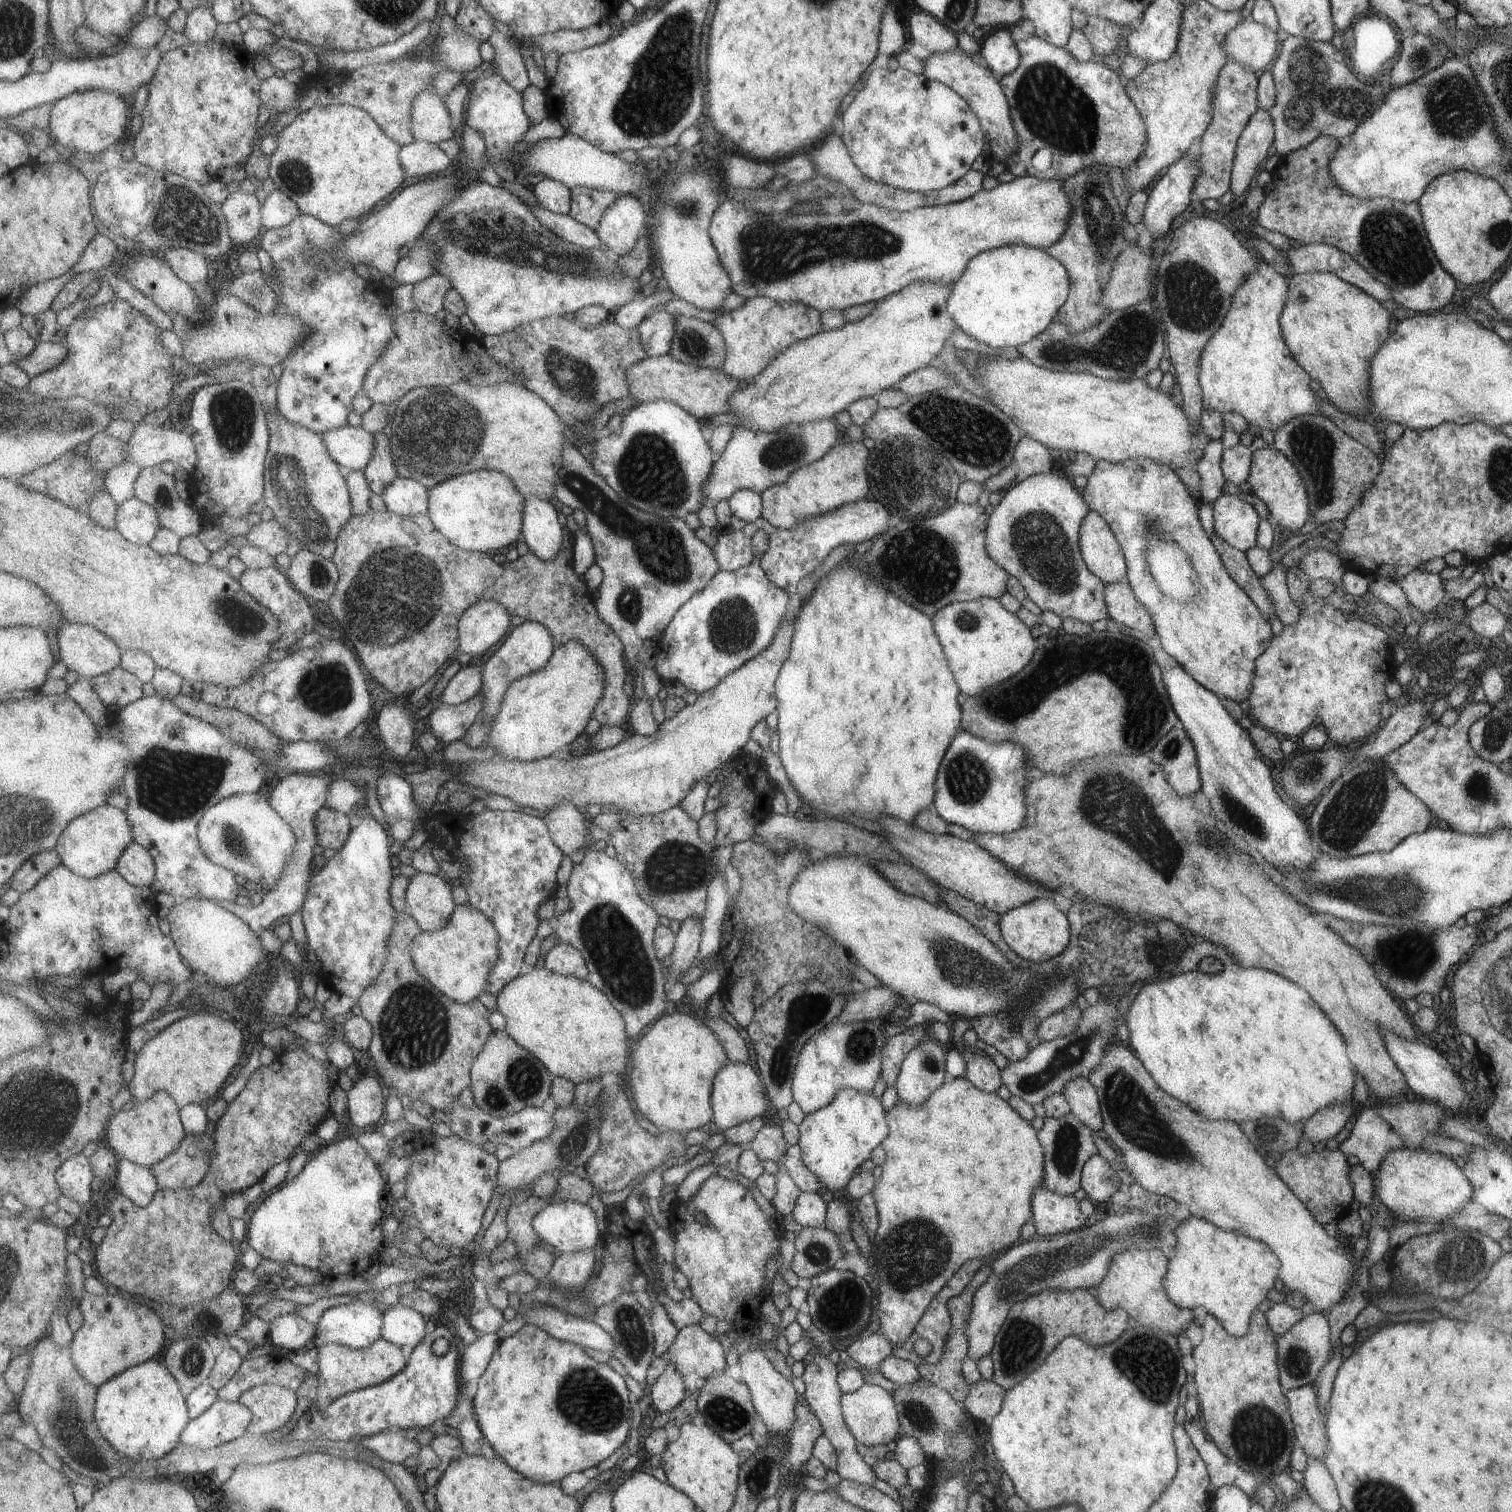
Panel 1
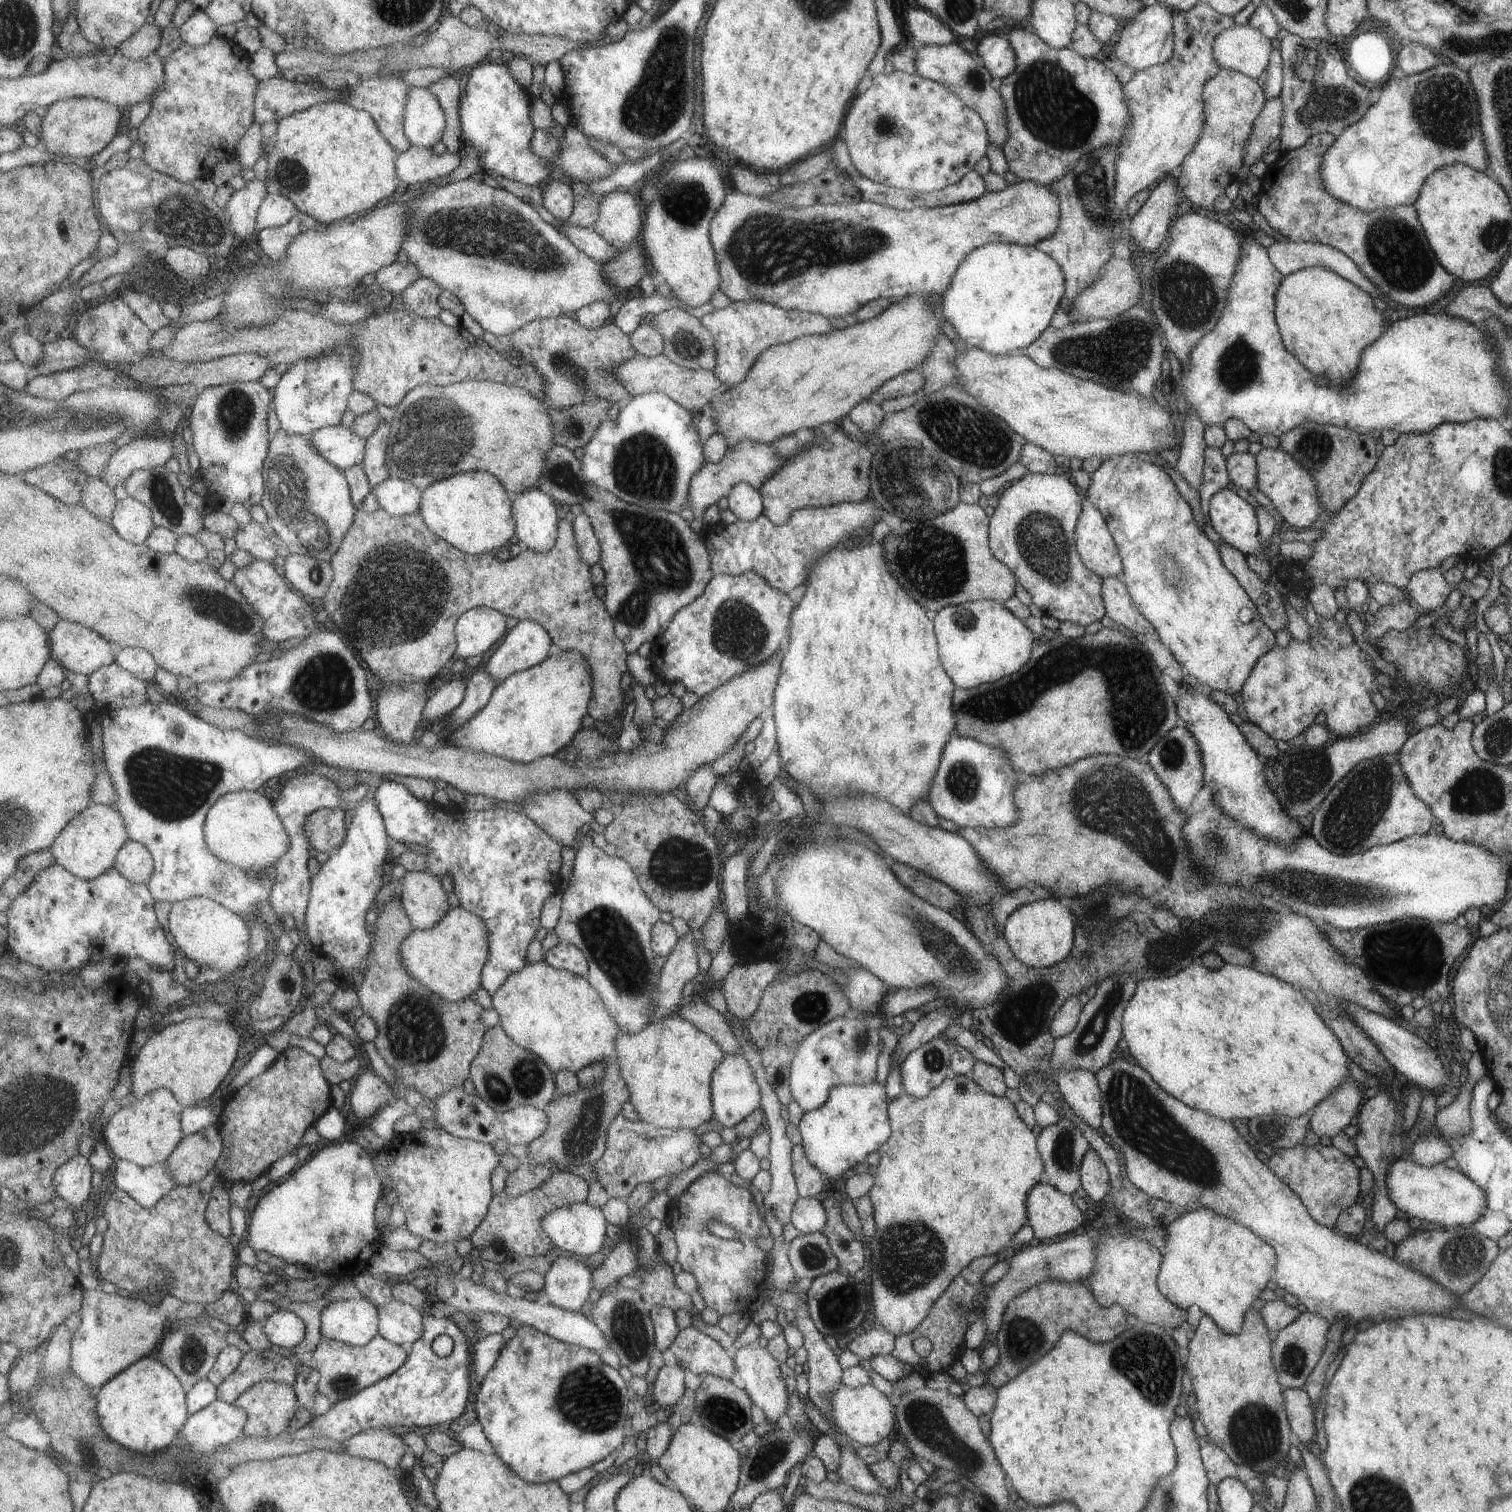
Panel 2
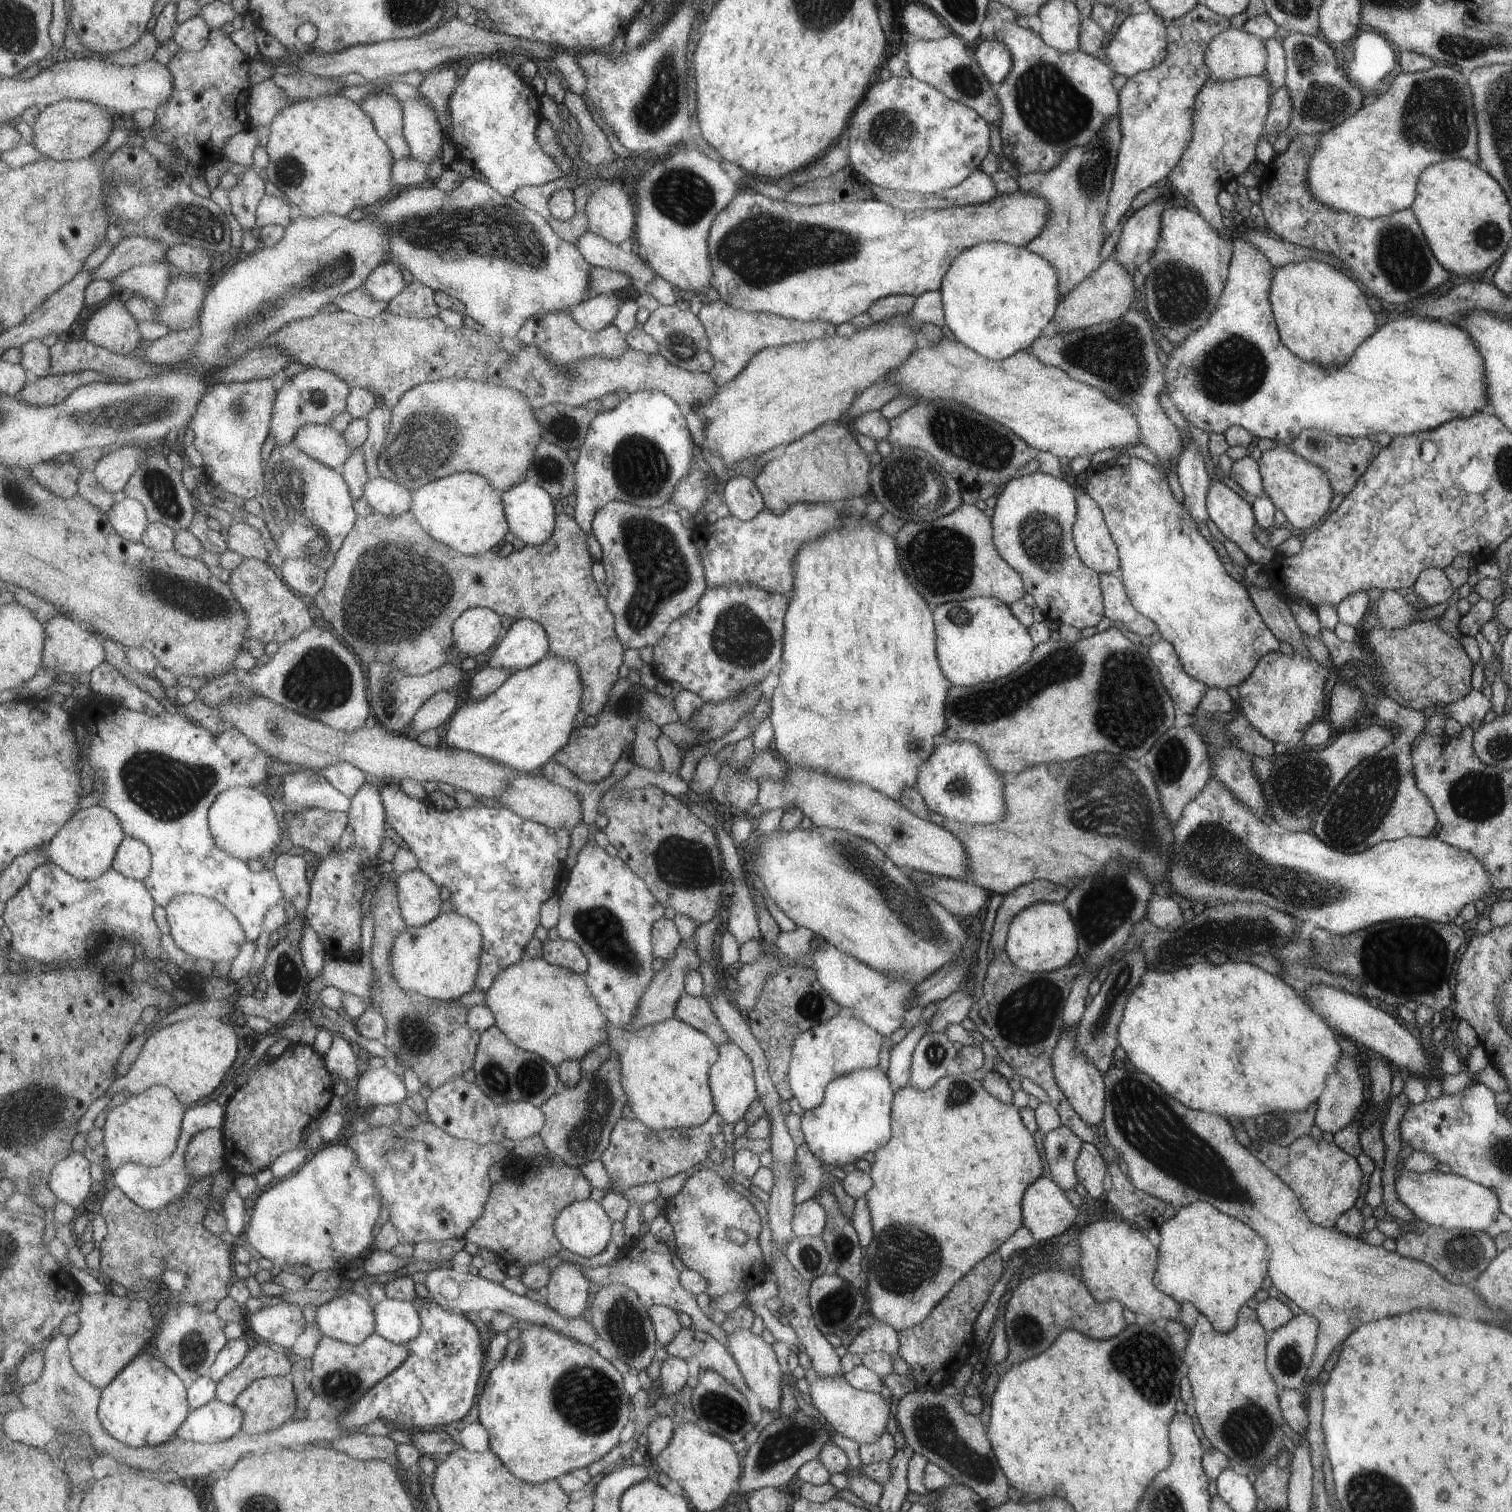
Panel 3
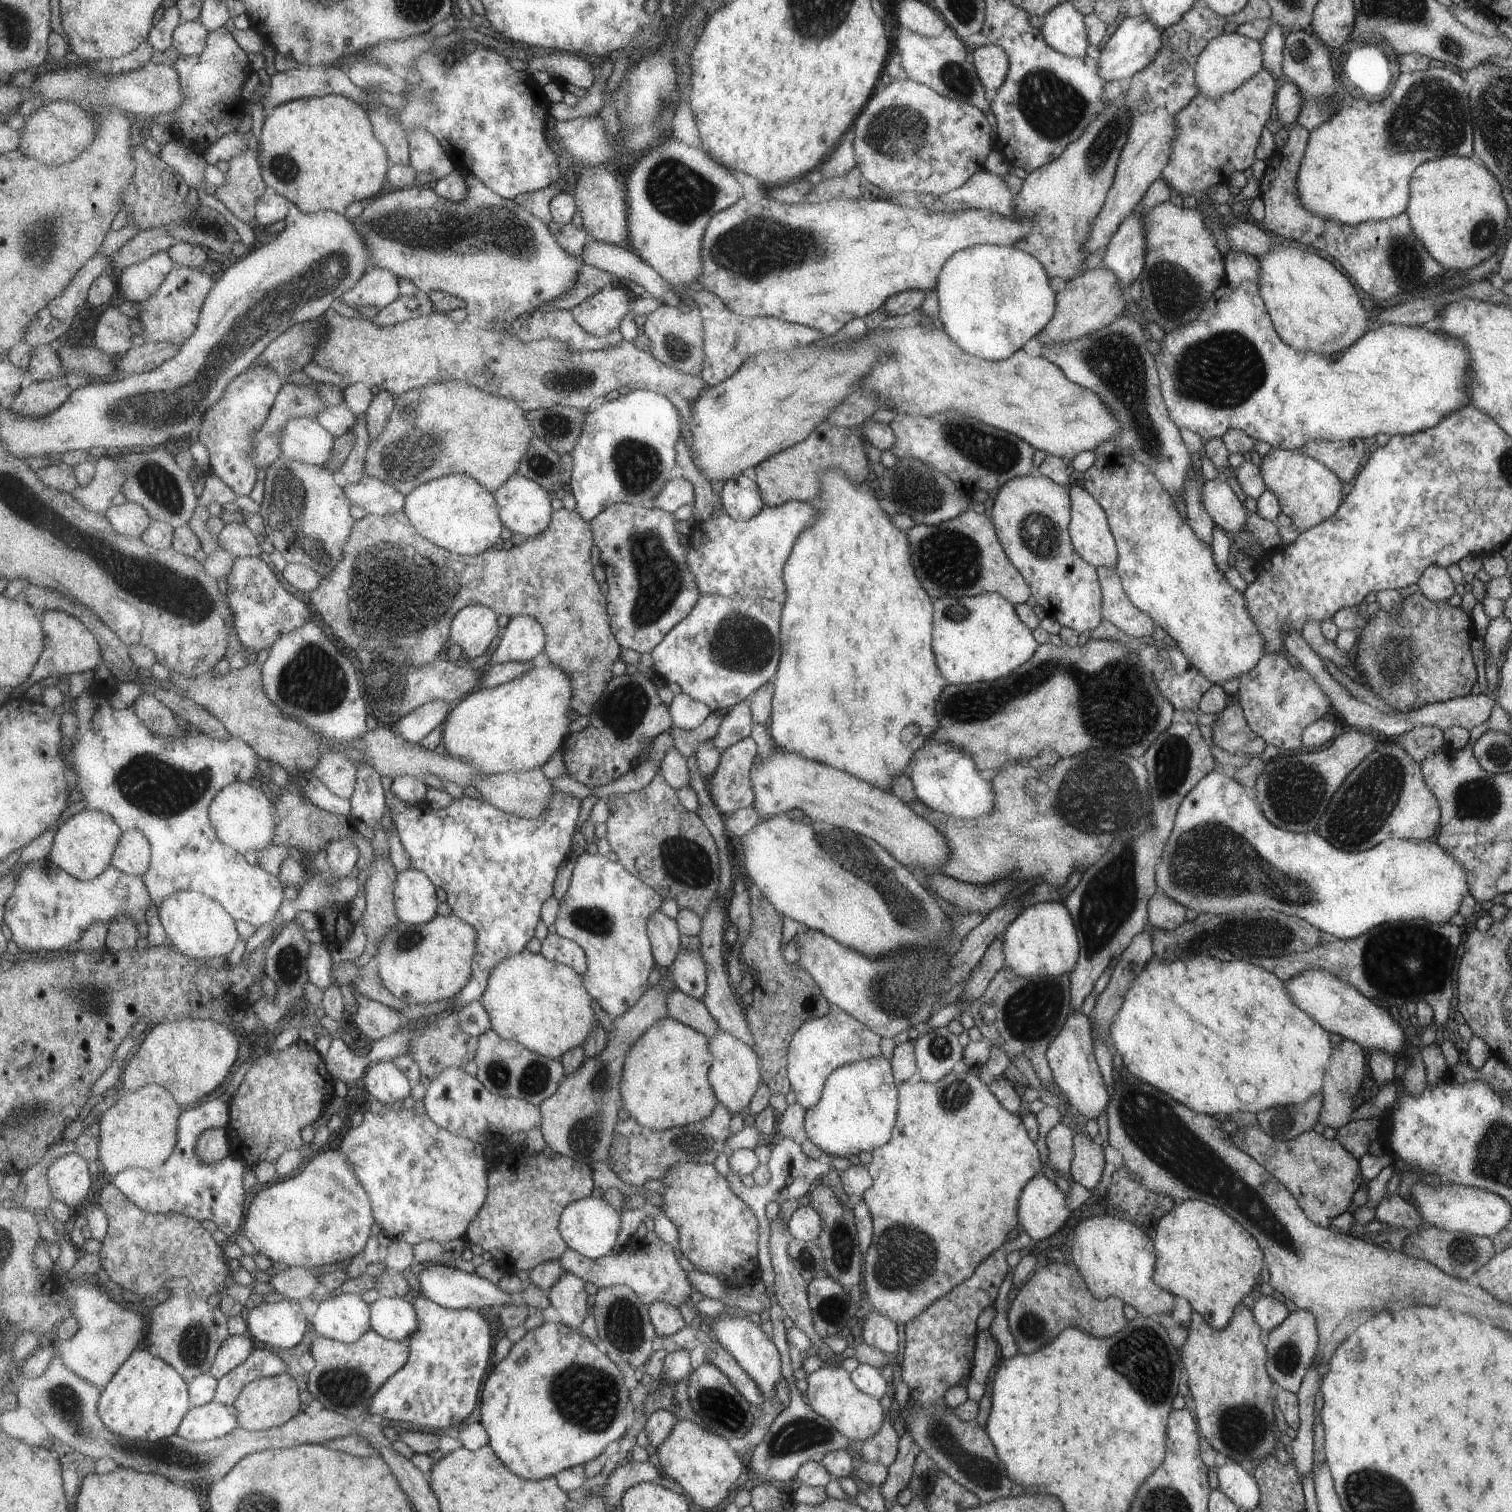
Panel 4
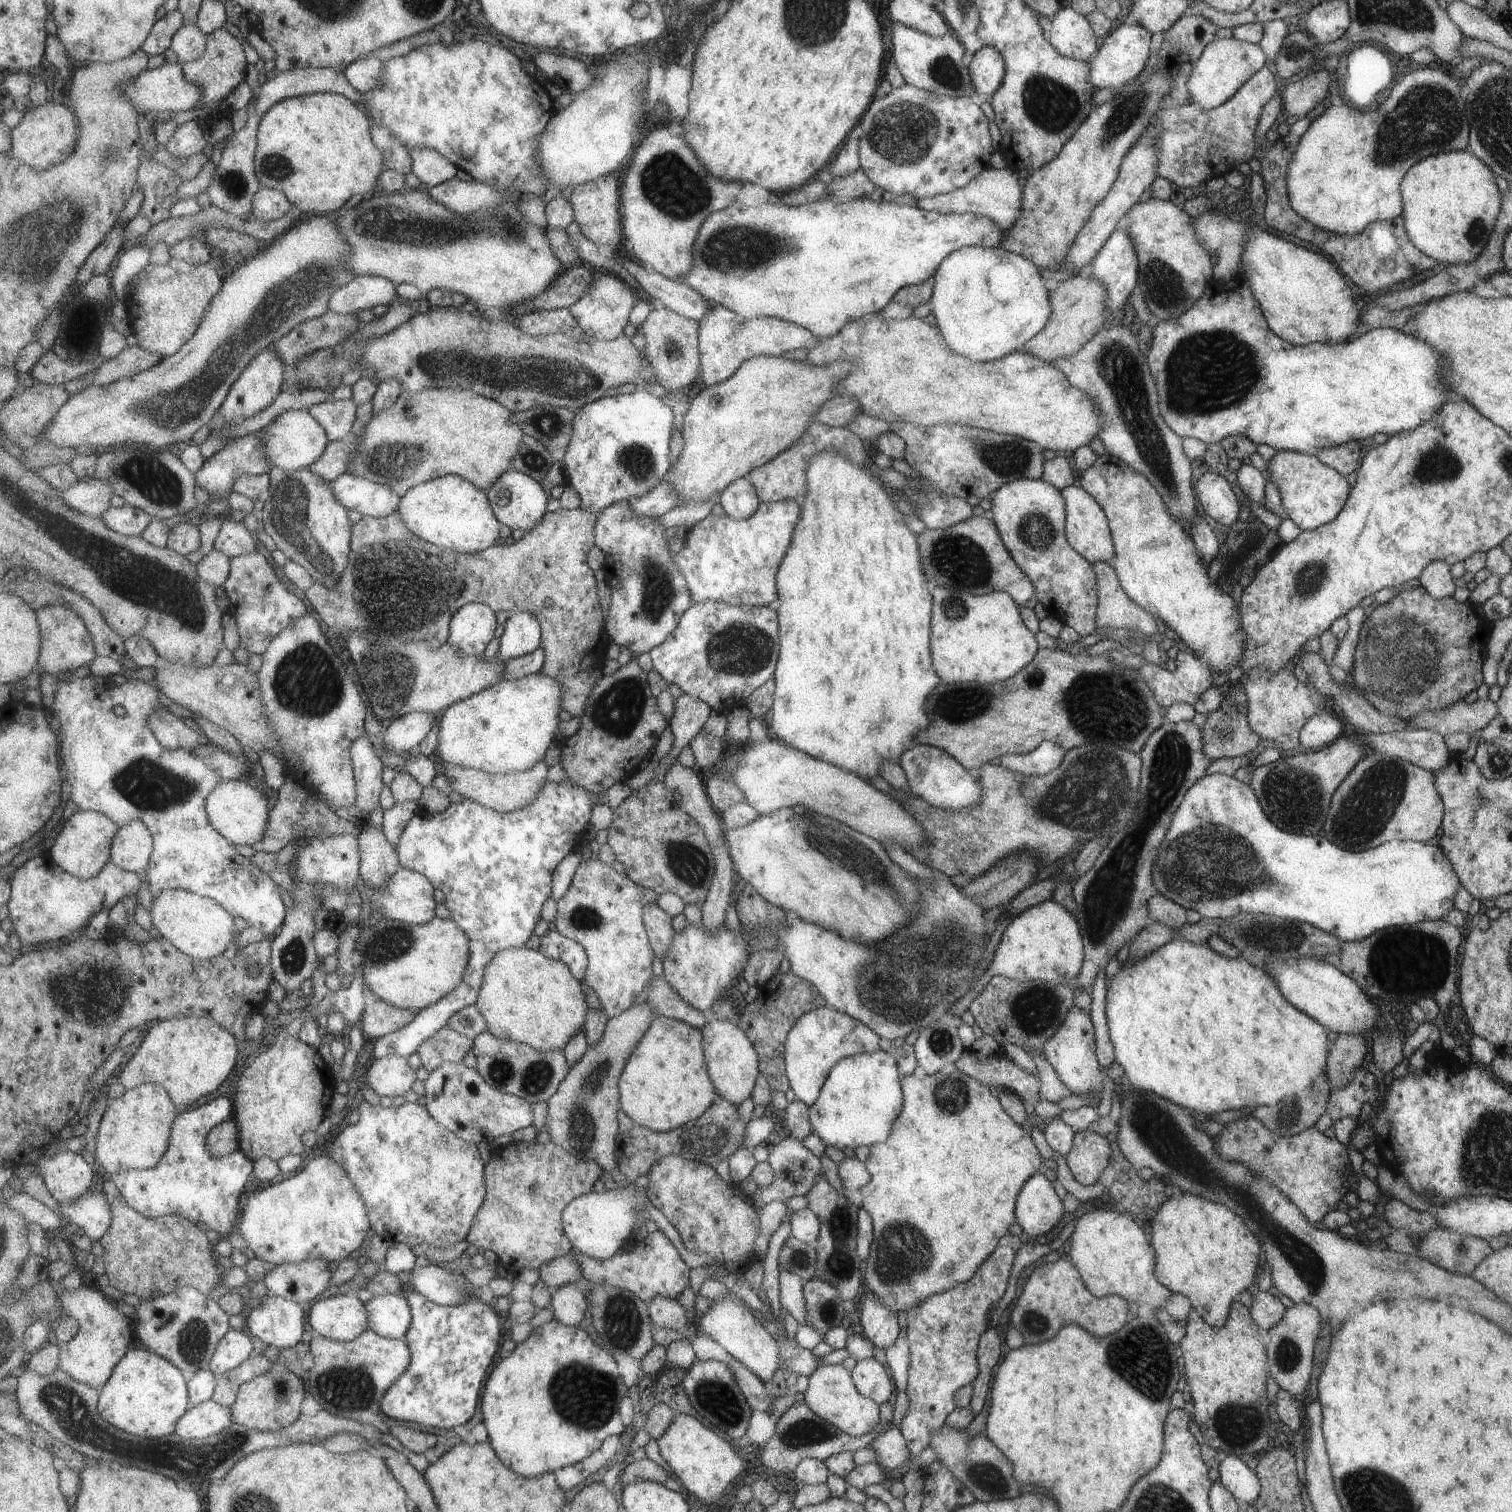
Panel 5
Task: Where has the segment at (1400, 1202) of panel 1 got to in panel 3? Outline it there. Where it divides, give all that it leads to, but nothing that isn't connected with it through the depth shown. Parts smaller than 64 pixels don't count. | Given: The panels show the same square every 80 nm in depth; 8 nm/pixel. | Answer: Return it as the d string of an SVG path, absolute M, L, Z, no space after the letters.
M1402 1168L1394 1180L1394 1187L1397 1198L1415 1217L1442 1229L1485 1231L1493 1217L1502 1211L1493 1191L1446 1170L1416 1173Z

